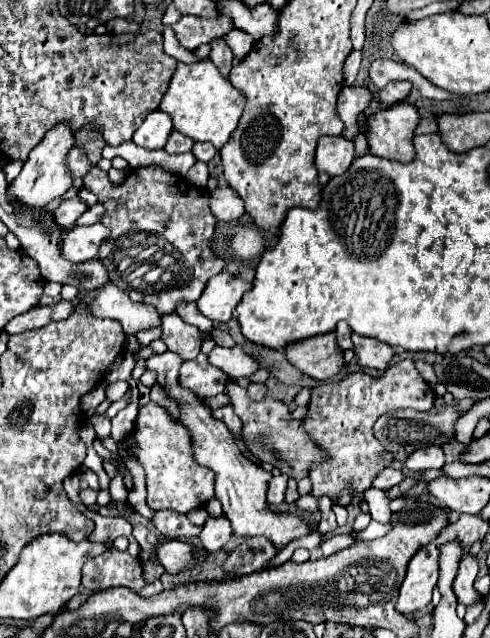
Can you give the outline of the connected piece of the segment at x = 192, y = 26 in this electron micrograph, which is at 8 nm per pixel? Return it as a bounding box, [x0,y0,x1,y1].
[171,16,233,52]

